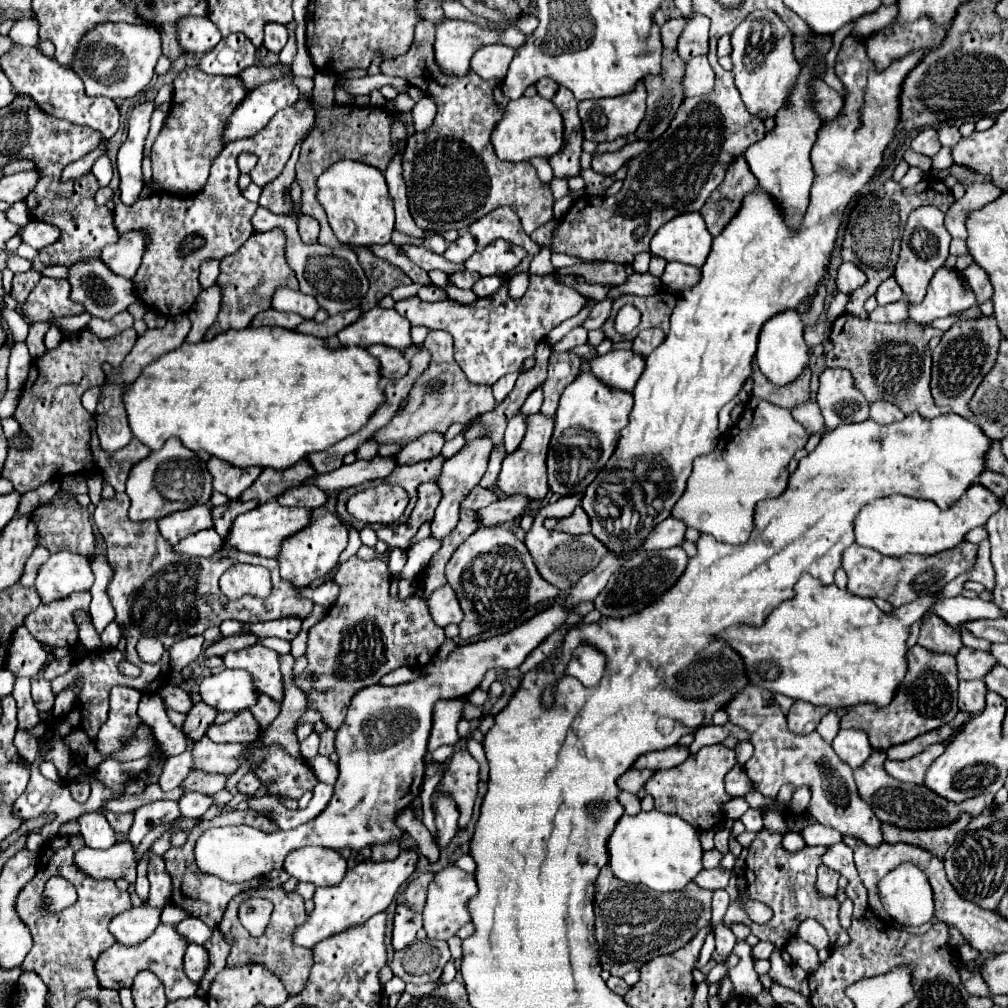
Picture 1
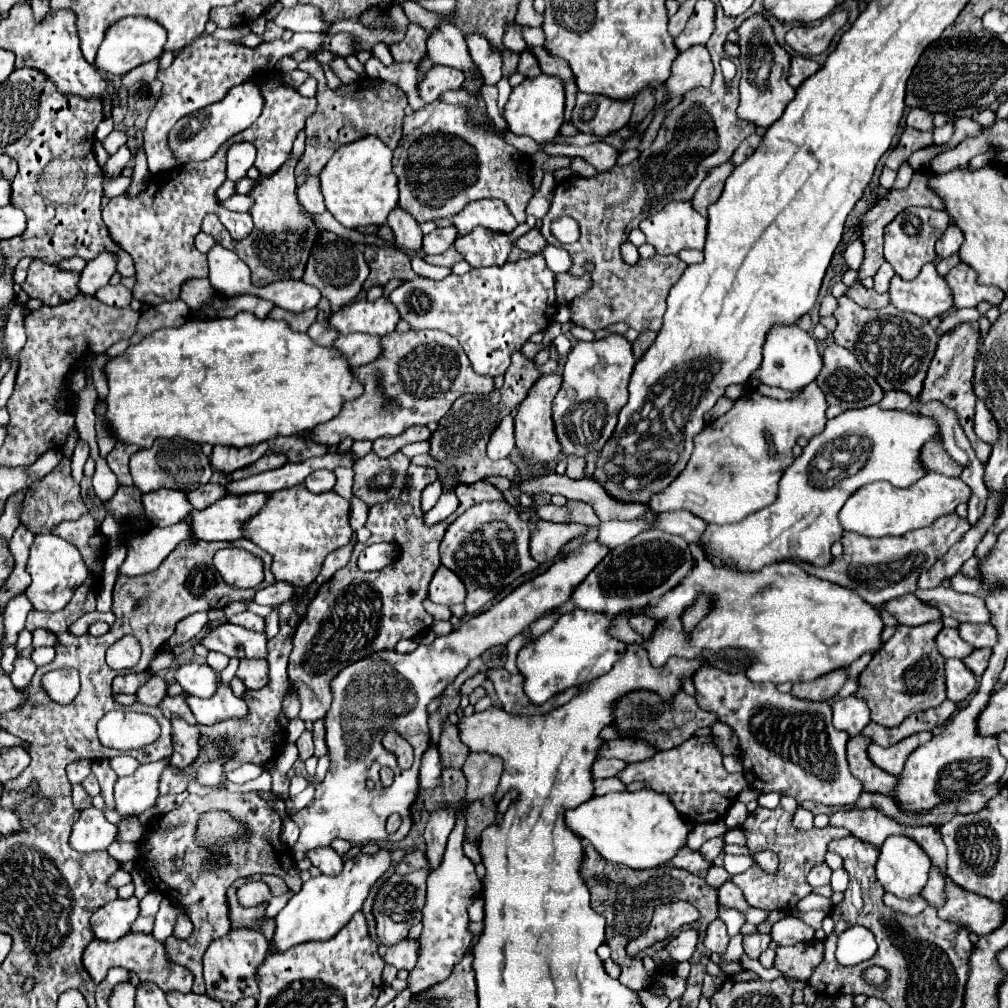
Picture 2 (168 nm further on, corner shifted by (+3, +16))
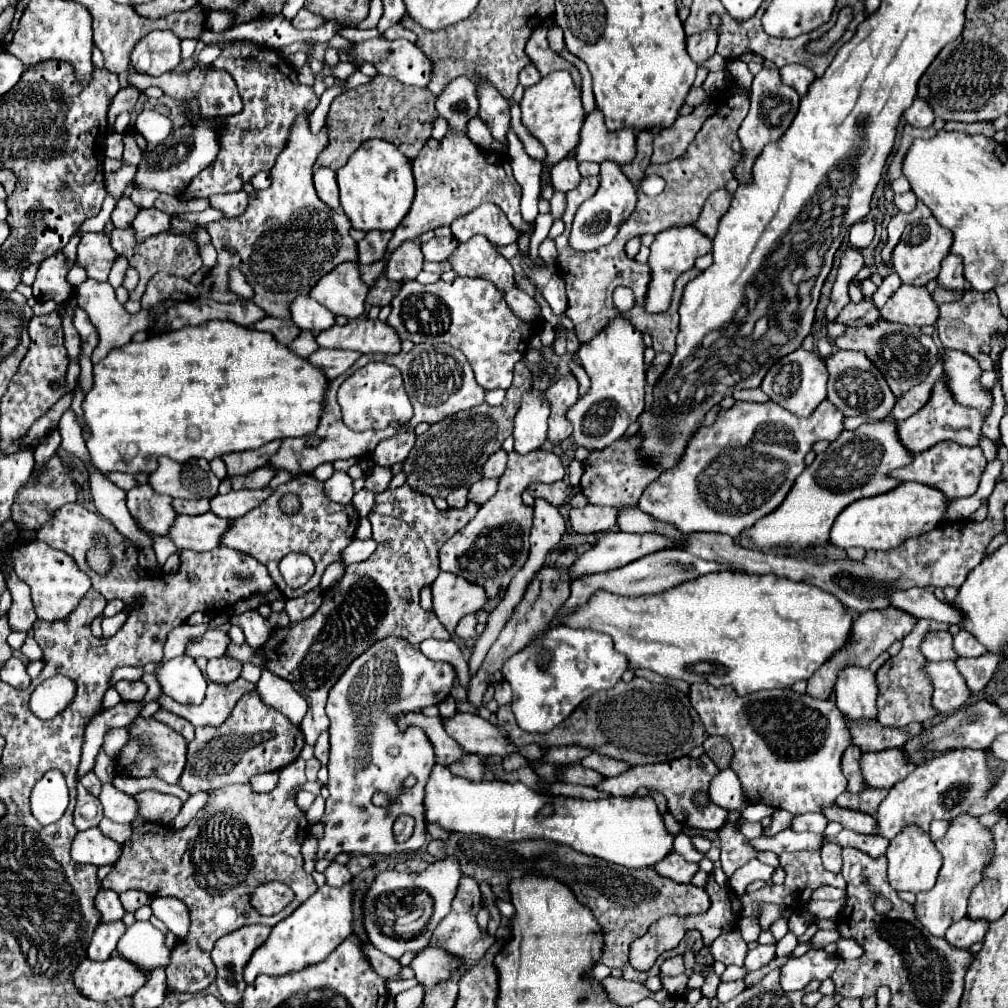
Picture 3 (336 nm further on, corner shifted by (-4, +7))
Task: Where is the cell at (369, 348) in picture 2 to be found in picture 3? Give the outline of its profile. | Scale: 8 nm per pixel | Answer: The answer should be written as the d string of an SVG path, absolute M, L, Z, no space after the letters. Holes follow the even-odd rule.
M318 349L316 353L312 353L312 355L308 357L308 361L310 361L312 365L316 365L316 367L318 367L318 365L324 367L322 371L328 373L330 379L334 379L334 377L346 373L346 371L348 371L356 361L358 361L360 355L362 355L362 353L356 353L356 351Z

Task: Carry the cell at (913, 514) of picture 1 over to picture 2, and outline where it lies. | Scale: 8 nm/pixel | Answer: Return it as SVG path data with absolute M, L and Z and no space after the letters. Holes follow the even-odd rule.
M925 472L915 484L907 488L895 488L889 482L873 482L859 488L841 508L839 522L843 530L855 532L869 538L883 538L883 536L901 536L909 530L925 528L933 524L937 518L955 510L957 504L969 500L969 488L963 480L953 480L941 476L937 472Z

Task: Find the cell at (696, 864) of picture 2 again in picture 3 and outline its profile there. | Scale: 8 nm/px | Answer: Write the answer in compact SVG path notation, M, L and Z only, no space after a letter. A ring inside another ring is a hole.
M670 853L668 857L664 857L664 861L660 861L656 867L654 867L656 873L660 873L662 877L668 877L672 881L678 881L678 883L690 883L692 877L696 875L698 871L698 863L688 863L684 861L684 857L680 857L678 853Z

